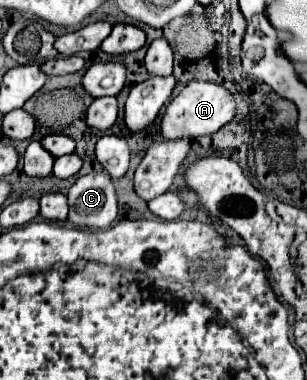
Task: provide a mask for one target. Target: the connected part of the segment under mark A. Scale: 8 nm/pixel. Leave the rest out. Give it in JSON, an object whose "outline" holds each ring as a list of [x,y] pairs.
{"outline":[[[194,79],[166,107],[166,113],[162,117],[162,135],[166,139],[184,139],[184,137],[194,139],[218,131],[234,117],[236,117],[236,99],[224,85],[214,81]]]}

